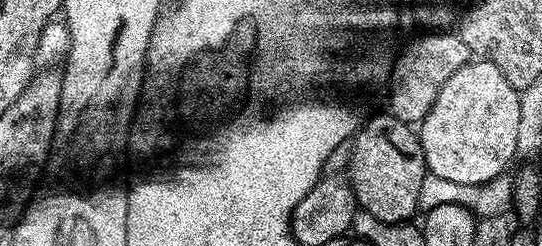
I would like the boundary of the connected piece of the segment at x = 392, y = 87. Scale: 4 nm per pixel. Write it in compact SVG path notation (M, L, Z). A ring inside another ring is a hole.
M423 31L420 37L415 37L399 55L396 54L392 62L391 76L387 85L389 91L388 112L393 114L397 119L401 119L410 125L418 125L423 121L425 115L429 113L430 107L436 102L437 95L440 94L441 87L445 85L446 79L453 75L454 71L459 71L461 67L467 65L472 60L473 54L469 51L469 47L465 47L465 43L460 39L458 32L455 31Z

